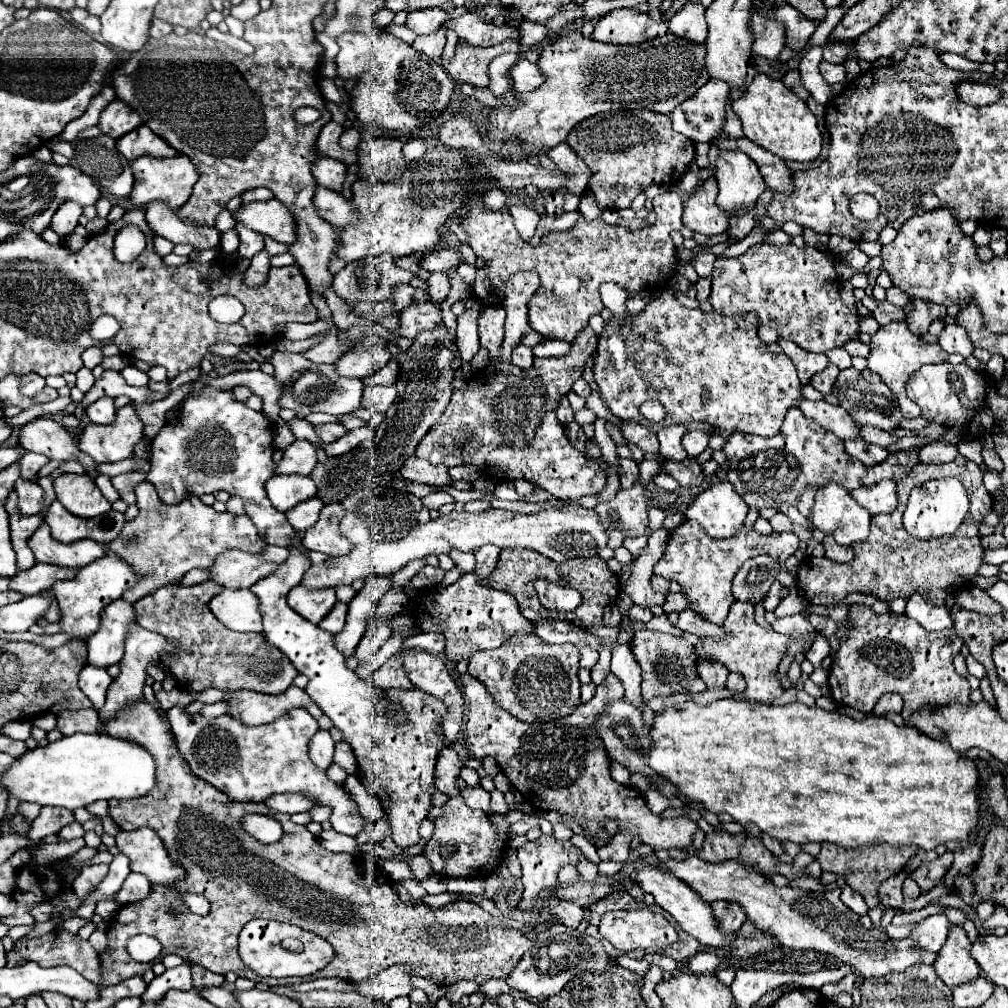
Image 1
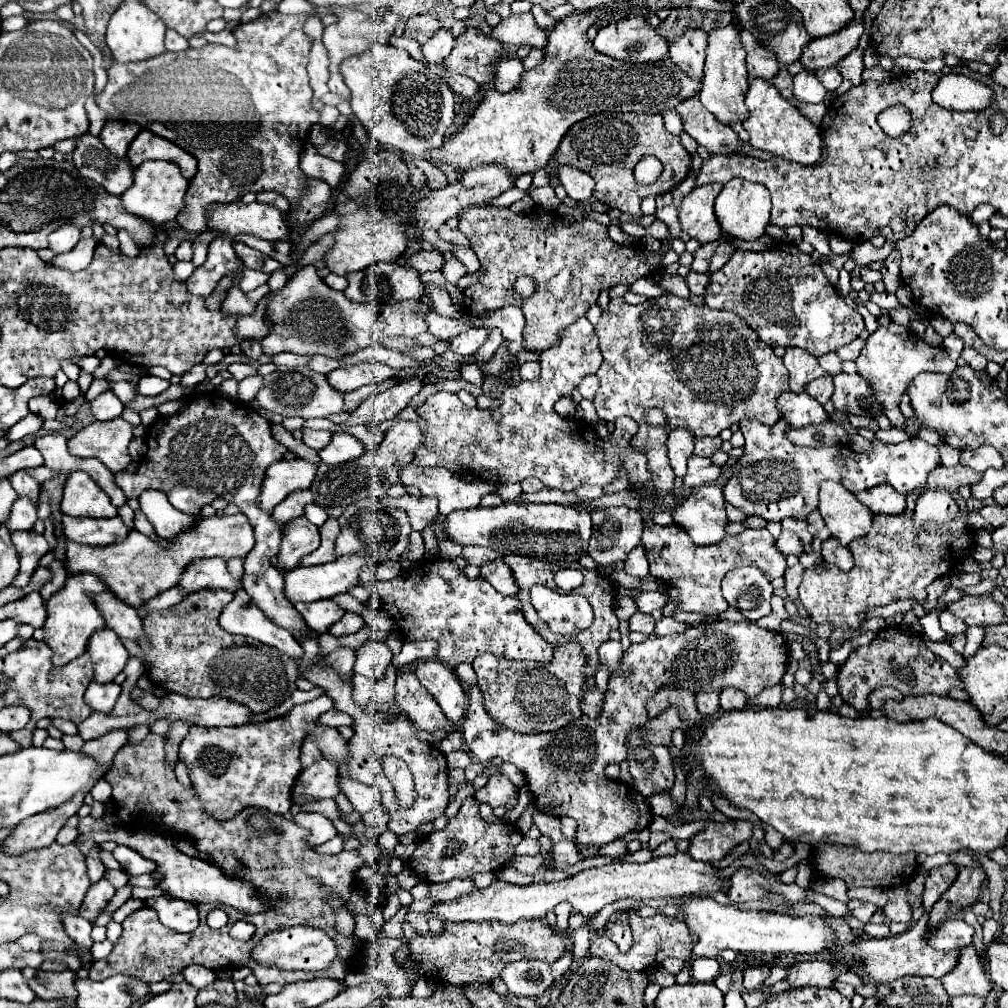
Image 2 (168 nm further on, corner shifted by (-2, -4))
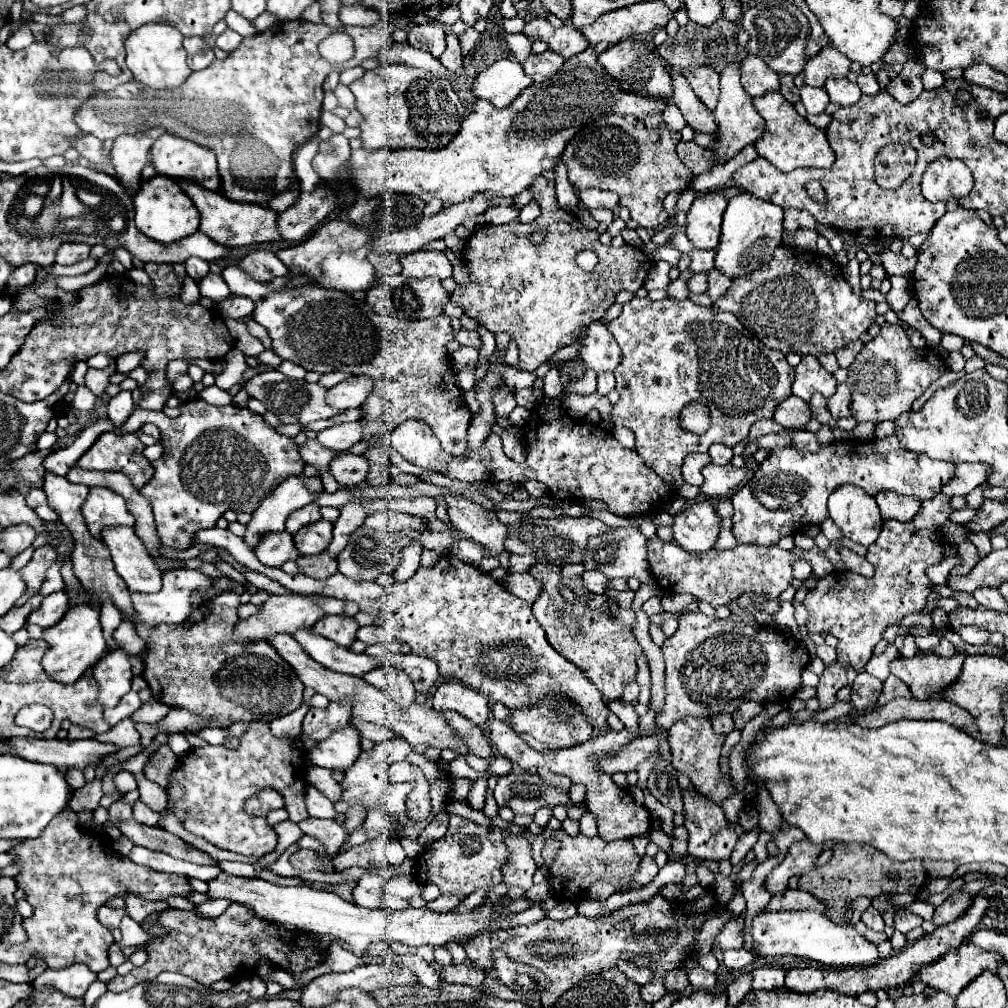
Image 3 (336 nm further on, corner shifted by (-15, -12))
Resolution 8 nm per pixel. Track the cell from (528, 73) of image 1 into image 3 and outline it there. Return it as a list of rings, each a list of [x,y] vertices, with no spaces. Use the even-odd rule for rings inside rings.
[[[498,60],[478,74],[472,92],[476,98],[492,102],[496,108],[506,108],[514,98],[532,84],[532,78],[524,72],[522,64],[516,60]]]

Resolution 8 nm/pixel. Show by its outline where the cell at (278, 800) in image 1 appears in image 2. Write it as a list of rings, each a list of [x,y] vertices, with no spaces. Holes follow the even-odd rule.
[[[323,754],[313,762],[313,766],[301,772],[301,784],[295,788],[295,796],[313,796],[317,800],[337,796],[339,782],[337,782],[337,762],[325,758]]]

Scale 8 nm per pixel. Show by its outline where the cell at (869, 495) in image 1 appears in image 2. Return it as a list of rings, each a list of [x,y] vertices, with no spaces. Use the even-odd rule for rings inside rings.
[[[879,484],[857,494],[857,498],[873,514],[901,514],[905,510],[905,496],[895,492],[889,484]]]

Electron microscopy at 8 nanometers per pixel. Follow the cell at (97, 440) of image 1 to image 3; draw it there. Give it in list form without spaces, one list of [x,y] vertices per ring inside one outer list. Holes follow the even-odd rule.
[[[104,432],[78,460],[86,470],[118,470],[124,472],[136,488],[142,488],[154,474],[152,464],[142,456],[144,444],[136,434]]]

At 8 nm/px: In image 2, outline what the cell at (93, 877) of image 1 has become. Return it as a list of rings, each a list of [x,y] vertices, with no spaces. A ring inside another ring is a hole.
[[[101,878],[97,884],[93,884],[87,890],[87,894],[85,894],[83,902],[81,902],[79,914],[83,918],[87,918],[89,922],[93,922],[107,908],[107,904],[113,898],[113,894],[115,894],[115,888],[105,878]]]

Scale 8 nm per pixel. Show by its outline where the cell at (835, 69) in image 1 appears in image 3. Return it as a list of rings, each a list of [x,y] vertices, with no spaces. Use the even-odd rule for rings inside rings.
[[[828,78],[824,90],[828,92],[830,102],[836,102],[840,106],[852,106],[862,96],[860,88],[848,78]]]

